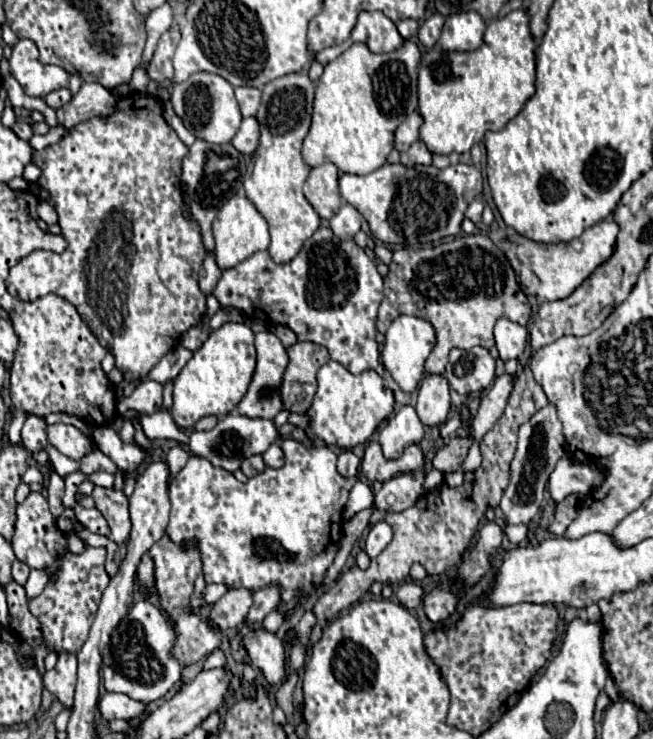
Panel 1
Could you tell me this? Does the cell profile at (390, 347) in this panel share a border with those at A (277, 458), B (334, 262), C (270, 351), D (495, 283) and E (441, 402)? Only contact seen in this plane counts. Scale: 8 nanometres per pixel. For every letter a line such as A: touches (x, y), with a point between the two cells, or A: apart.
A: apart
B: touches (380, 356)
C: apart
D: touches (425, 320)
E: touches (418, 382)

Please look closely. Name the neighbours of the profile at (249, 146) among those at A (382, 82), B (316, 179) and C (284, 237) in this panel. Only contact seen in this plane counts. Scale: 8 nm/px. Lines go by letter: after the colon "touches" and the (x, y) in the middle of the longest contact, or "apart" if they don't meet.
A: apart
B: apart
C: touches (259, 136)

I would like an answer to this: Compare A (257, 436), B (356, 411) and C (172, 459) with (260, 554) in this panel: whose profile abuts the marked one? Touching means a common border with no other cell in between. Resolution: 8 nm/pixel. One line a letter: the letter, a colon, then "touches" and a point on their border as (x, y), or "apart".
A: touches (211, 463)
B: touches (328, 447)
C: touches (183, 467)

